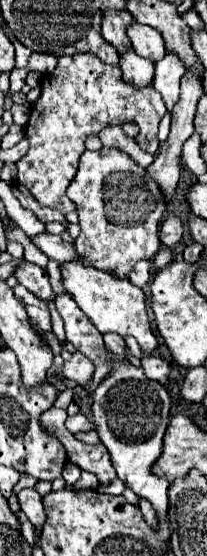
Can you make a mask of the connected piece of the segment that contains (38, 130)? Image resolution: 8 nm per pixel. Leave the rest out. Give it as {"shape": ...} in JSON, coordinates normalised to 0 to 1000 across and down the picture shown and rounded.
{"shape":[[[444,95],[309,99],[280,106],[261,131],[203,146],[203,171],[155,189],[135,225],[116,232],[145,254],[145,272],[77,293],[87,329],[106,329],[203,372],[280,376],[290,383],[357,379],[357,365],[319,354],[319,336],[377,308],[377,286],[406,275],[425,243],[473,239],[512,225],[647,221],[667,228],[657,257],[705,275],[754,275],[773,254],[754,246],[763,221],[802,207],[802,189],[754,160],[657,160],[589,142],[570,117],[493,113]]]}

